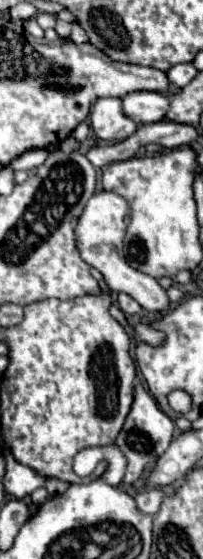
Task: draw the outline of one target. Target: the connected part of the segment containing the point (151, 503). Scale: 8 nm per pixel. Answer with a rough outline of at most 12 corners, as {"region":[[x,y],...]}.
{"region":[[142,491],[136,495],[142,513],[160,509],[164,491]]}

